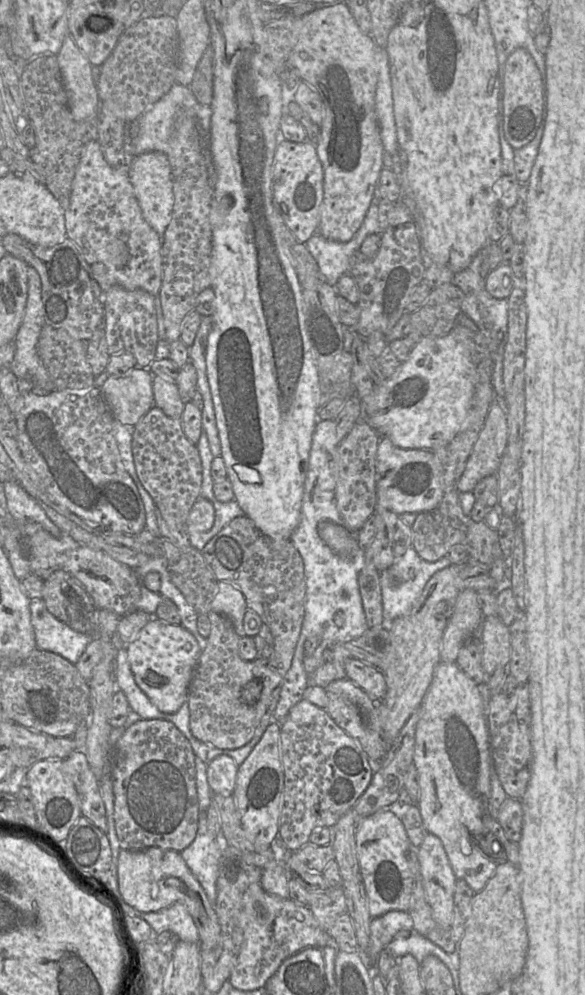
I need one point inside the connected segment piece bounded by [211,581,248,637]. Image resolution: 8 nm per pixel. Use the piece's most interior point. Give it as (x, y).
(229, 601)

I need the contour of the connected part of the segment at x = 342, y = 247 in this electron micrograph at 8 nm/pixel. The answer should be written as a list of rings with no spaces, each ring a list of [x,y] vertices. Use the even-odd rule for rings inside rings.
[[[371,203],[359,230],[349,241],[337,242],[315,233],[304,244],[316,260],[326,281],[336,286],[339,278],[348,272],[351,257],[359,250],[365,238],[370,234],[381,235],[383,231],[379,227],[378,206]]]

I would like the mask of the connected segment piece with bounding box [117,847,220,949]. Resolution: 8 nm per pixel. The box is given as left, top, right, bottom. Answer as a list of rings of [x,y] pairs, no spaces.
[[[152,847],[142,850],[121,850],[117,862],[119,893],[135,910],[156,912],[175,903],[182,904],[191,916],[199,934],[199,948],[212,949],[218,944],[220,927],[214,907],[194,877],[180,852]]]

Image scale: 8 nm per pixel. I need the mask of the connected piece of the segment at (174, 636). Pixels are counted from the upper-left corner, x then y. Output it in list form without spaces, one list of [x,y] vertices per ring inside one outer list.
[[[154,617],[141,629],[137,638],[124,646],[135,682],[163,713],[173,714],[187,701],[188,687],[201,653],[191,632]]]

